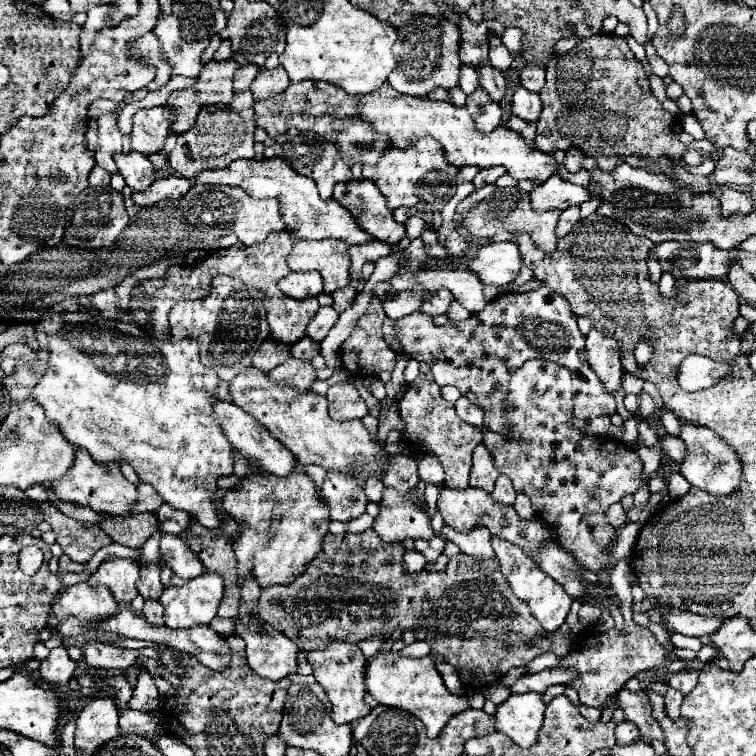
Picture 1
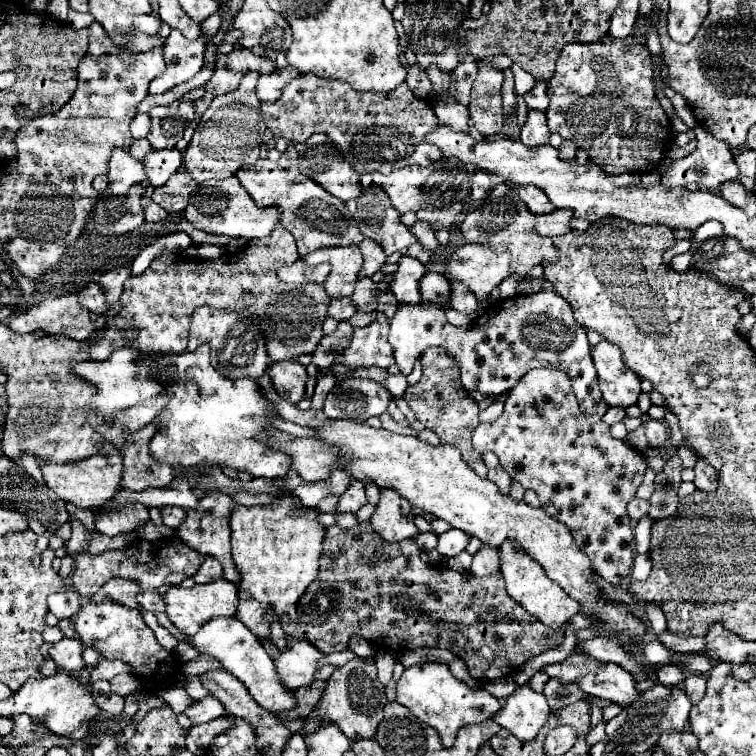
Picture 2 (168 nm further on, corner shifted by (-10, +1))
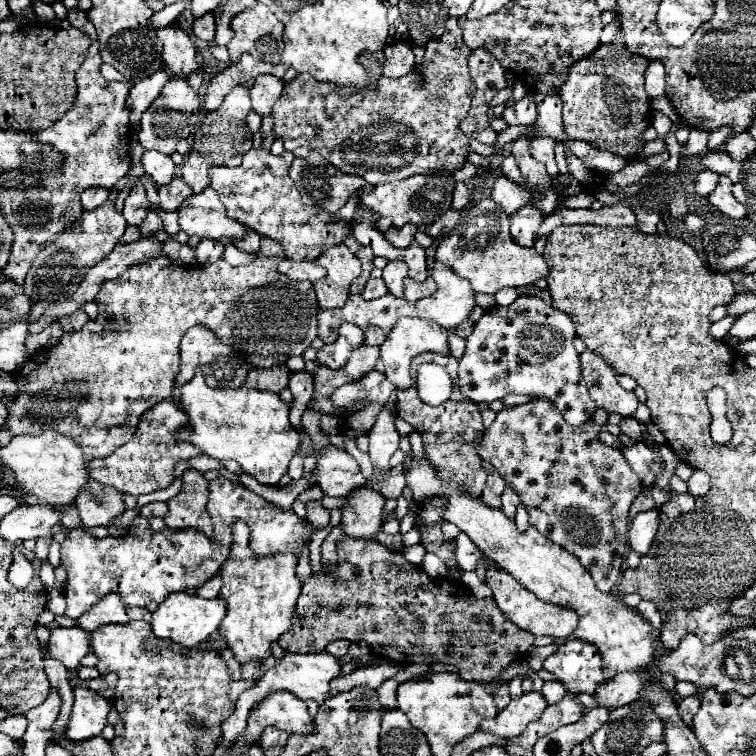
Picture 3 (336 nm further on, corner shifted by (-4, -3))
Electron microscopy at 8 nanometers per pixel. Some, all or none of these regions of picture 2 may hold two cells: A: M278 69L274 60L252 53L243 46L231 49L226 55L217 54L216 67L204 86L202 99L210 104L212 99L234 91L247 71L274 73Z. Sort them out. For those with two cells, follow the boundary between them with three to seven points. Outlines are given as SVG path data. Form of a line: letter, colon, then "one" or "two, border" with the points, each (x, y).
A: one

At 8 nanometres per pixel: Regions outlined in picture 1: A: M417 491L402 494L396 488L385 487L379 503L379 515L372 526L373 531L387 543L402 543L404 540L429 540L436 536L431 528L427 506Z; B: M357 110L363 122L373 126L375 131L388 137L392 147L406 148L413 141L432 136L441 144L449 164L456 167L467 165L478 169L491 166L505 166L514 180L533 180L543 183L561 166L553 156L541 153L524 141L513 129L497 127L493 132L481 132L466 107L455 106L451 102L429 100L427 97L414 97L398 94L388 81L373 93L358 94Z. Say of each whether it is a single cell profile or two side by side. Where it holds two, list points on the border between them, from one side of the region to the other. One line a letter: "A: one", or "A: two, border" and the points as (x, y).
A: one
B: one

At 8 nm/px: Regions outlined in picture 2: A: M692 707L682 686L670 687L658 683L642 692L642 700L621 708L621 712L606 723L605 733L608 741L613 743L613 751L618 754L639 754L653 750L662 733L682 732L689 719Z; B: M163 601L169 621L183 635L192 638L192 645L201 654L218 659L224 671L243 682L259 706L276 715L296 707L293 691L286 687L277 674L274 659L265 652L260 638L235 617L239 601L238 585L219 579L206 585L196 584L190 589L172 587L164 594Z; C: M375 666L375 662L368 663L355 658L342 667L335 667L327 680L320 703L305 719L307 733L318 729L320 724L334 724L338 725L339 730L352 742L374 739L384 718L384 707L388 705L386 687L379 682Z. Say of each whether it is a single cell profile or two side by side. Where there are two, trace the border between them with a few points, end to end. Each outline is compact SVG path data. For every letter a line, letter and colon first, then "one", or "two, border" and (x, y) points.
A: one
B: two, border (234, 616), (217, 616), (209, 620), (191, 637)
C: one

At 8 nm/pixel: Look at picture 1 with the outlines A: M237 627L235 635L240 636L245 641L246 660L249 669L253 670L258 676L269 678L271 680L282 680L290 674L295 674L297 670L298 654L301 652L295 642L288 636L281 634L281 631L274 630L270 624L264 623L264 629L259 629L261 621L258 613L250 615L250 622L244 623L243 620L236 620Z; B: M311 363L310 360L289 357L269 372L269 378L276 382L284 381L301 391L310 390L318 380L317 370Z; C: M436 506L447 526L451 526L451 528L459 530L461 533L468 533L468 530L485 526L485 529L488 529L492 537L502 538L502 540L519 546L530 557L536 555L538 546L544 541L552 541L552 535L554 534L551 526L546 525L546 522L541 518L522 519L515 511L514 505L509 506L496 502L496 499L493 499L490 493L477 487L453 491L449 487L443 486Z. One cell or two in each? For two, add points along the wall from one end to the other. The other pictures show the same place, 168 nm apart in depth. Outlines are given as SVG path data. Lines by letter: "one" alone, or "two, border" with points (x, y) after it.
A: one
B: one
C: one

